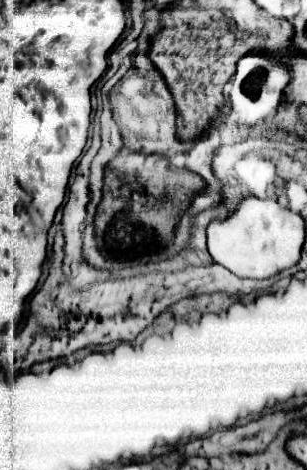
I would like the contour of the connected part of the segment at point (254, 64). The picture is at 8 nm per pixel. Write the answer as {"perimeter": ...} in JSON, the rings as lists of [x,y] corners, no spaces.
{"perimeter":[[[247,55],[237,63],[237,73],[235,77],[227,83],[225,93],[227,99],[231,103],[231,111],[237,115],[237,123],[243,127],[251,127],[259,121],[263,121],[265,117],[269,117],[271,113],[275,113],[275,109],[281,103],[281,93],[283,87],[289,81],[289,71],[285,65],[281,63],[273,63],[271,57],[267,55]]]}

